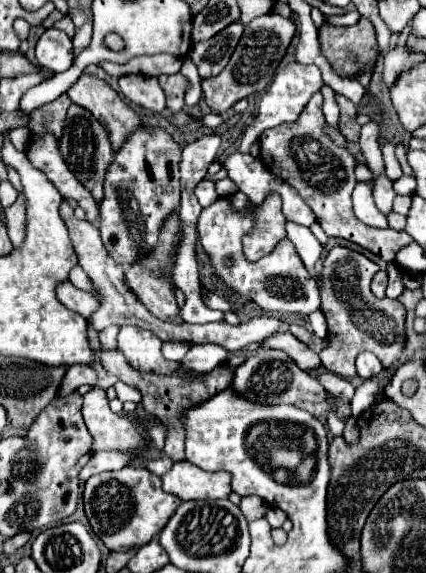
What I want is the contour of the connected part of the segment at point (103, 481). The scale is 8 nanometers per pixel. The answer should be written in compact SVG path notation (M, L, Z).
M137 466L91 476L85 482L83 500L93 532L109 550L117 552L127 548L141 548L143 544L151 542L161 532L161 526L169 522L169 514L173 514L173 510L181 504L177 496L163 492L159 476L149 474L149 470Z

